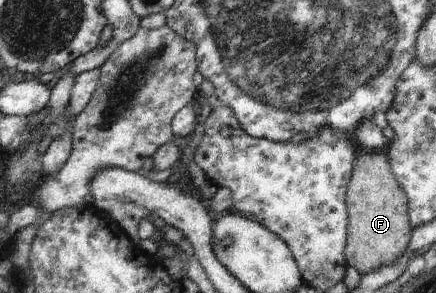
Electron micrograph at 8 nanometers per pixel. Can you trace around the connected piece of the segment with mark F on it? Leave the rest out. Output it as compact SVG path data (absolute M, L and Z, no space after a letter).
M365 151L354 158L346 186L345 204L347 211L347 238L343 254L347 266L355 268L362 275L366 272L374 271L381 265L390 265L406 249L412 226L408 221L405 193L396 183L384 152Z

